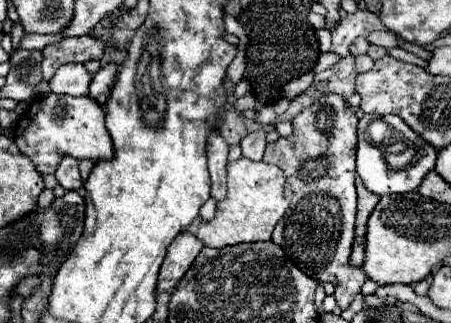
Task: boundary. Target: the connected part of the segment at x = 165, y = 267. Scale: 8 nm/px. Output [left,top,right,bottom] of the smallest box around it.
[157,233,203,291]

